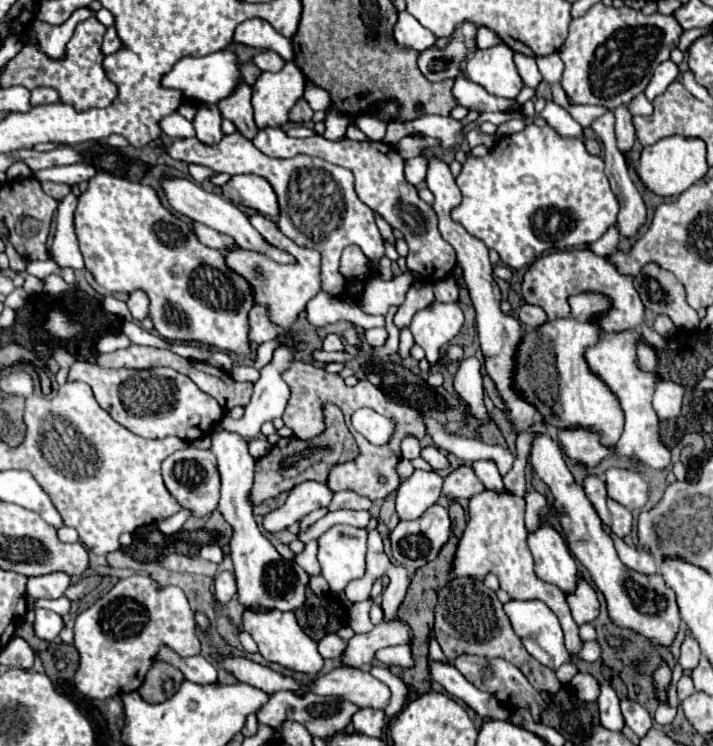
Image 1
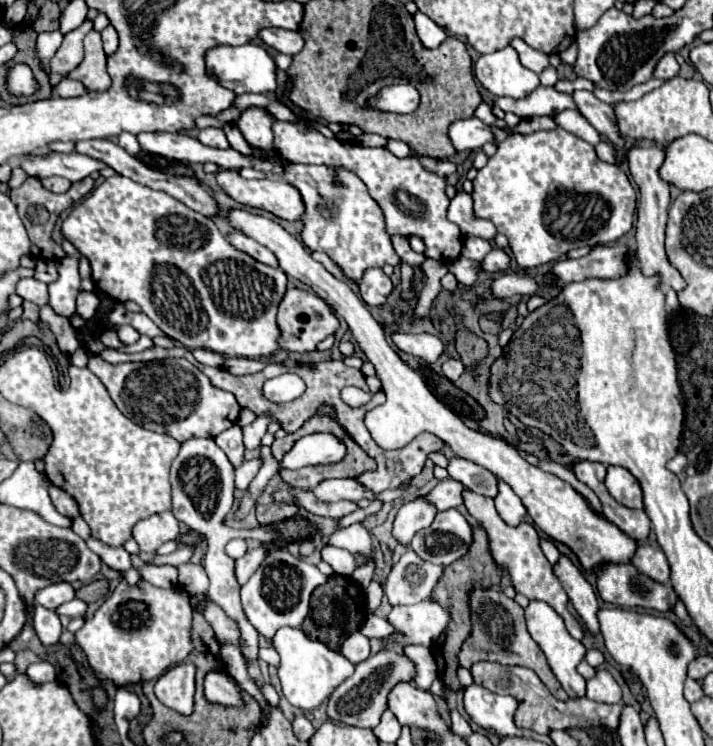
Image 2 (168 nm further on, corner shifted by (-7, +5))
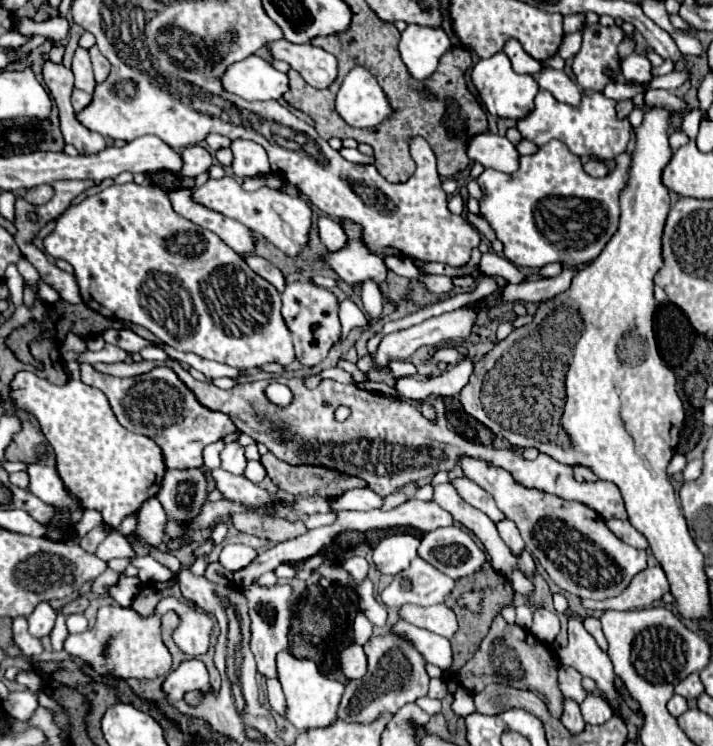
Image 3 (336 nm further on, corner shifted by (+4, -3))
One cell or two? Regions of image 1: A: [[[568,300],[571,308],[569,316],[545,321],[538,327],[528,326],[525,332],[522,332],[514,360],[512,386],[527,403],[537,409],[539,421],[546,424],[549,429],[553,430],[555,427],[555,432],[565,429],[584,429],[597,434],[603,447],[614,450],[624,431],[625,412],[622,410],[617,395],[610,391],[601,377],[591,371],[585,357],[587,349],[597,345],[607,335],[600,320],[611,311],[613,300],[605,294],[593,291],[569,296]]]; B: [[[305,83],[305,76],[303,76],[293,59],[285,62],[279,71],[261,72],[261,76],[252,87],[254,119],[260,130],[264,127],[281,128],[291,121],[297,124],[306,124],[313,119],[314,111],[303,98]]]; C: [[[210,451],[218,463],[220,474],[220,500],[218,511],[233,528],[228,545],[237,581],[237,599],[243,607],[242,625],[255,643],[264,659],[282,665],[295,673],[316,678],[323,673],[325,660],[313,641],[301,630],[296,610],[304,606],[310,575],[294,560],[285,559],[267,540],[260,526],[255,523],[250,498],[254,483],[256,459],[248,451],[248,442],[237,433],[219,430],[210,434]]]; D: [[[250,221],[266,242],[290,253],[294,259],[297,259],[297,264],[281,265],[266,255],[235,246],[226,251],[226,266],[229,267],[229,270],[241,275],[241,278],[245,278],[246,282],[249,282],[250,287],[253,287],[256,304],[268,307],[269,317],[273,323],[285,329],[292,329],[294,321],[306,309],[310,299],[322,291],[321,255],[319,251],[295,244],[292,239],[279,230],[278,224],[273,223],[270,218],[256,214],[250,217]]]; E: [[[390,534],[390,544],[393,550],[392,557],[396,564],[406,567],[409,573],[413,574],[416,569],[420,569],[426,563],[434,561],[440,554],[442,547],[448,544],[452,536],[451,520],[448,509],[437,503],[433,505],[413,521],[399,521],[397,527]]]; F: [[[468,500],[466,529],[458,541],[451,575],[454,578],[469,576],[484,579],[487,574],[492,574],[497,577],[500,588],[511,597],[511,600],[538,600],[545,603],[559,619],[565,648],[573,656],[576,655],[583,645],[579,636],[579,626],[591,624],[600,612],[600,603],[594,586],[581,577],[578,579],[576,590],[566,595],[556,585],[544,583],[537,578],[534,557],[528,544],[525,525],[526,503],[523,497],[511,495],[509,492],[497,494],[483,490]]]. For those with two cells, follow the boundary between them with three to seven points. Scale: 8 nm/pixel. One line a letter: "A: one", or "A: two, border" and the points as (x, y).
A: one
B: two, border (302, 97), (290, 107), (288, 111), (289, 121)
C: two, border (244, 610), (270, 611), (276, 609), (292, 611), (294, 613)
D: one
E: one
F: two, border (566, 595), (570, 613), (578, 626)

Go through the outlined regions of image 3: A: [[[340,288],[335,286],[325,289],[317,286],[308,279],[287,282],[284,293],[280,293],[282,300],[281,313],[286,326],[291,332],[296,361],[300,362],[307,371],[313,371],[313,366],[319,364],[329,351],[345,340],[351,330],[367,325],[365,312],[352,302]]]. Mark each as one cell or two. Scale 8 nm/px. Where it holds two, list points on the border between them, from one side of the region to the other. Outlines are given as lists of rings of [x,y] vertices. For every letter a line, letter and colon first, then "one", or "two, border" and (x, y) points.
A: two, border (327, 289), (338, 300), (340, 337), (331, 346), (334, 349)

